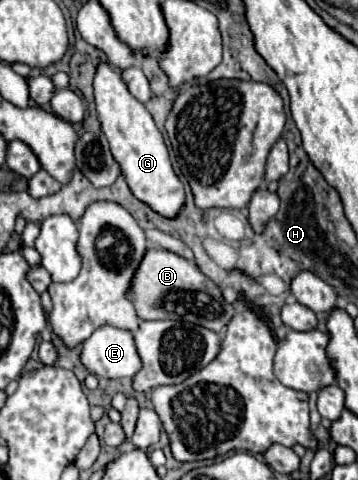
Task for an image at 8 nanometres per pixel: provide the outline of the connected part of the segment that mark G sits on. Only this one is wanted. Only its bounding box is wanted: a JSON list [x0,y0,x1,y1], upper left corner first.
[93,62,185,218]

